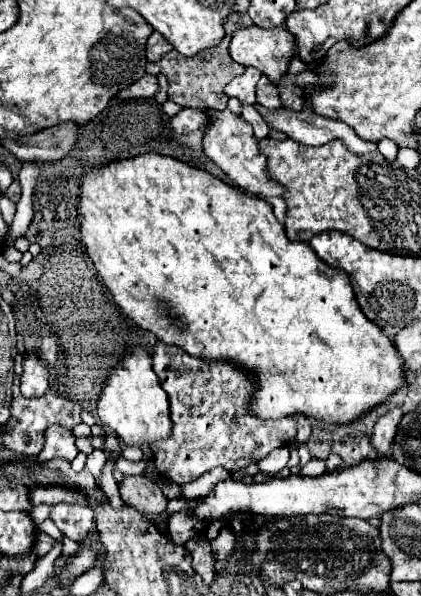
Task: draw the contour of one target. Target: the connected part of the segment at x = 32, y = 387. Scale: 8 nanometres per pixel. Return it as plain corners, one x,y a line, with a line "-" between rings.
27,353
27,359
23,363
23,375
21,375
21,393
23,397
41,397
47,393
47,367
37,359
35,353

